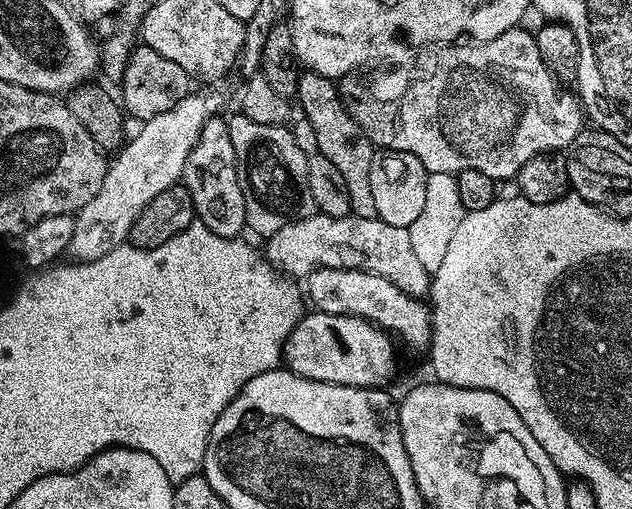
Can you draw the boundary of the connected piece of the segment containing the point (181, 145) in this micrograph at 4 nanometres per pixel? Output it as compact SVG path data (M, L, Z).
M197 90L187 93L180 102L173 104L173 108L169 108L169 112L146 119L140 125L143 127L132 138L130 135L122 149L110 159L97 196L93 196L93 200L74 215L73 236L67 245L67 254L74 261L97 260L105 256L105 252L113 252L113 248L124 245L137 216L141 216L149 200L153 200L153 196L161 196L165 188L182 179L189 152L193 152L201 128L209 119L216 117L223 106L223 98L217 91Z

